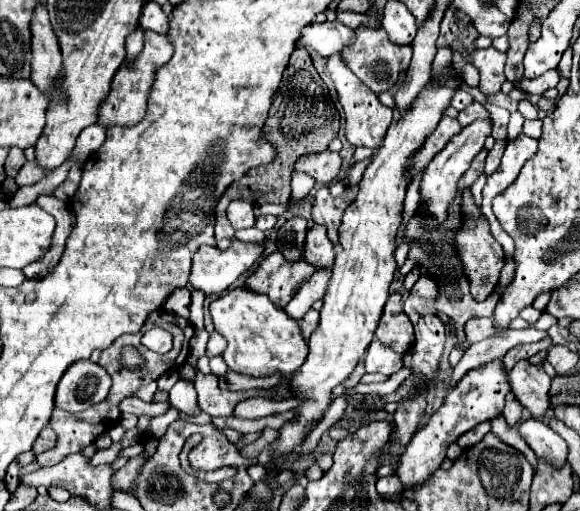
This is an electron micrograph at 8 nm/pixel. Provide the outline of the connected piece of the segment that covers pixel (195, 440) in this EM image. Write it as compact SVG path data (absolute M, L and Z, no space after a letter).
M193 434L187 439L187 443L184 445L182 452L180 452L180 464L182 464L182 468L186 470L186 472L194 472L192 468L190 468L190 464L188 464L188 455L190 450L197 446L202 441L202 436L200 434Z

